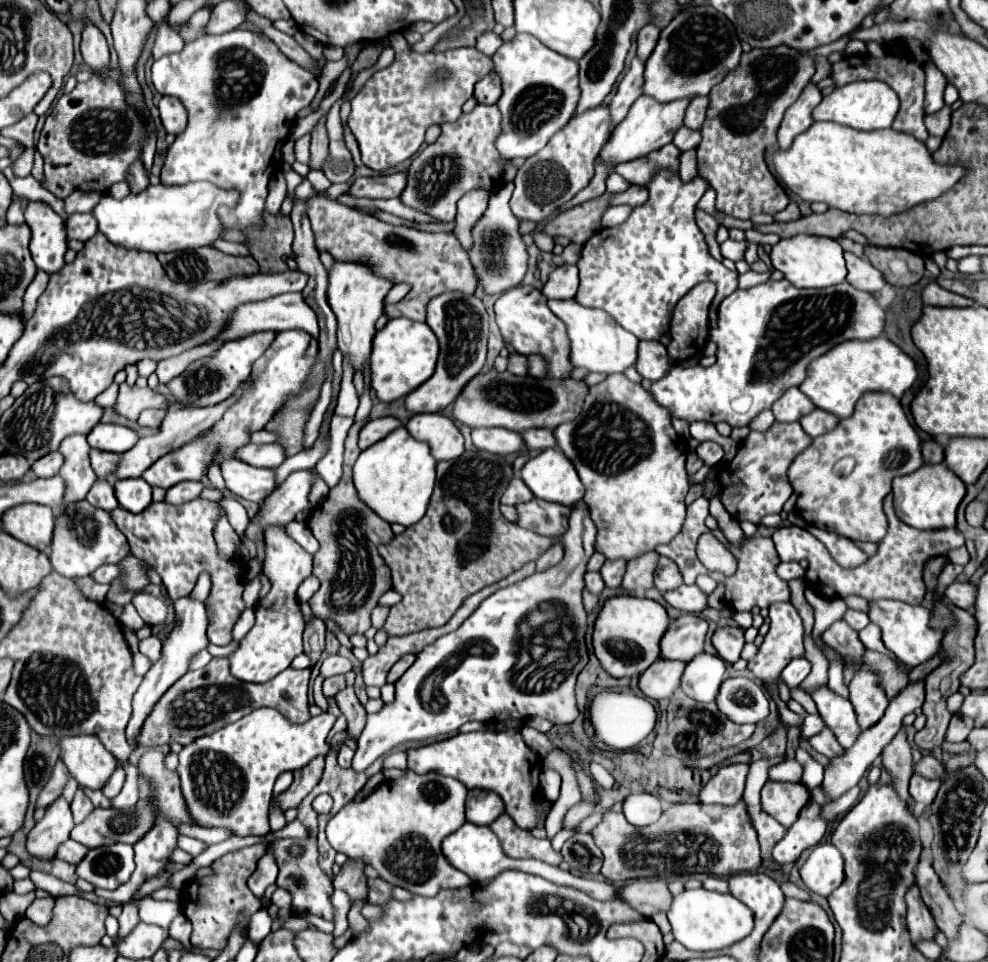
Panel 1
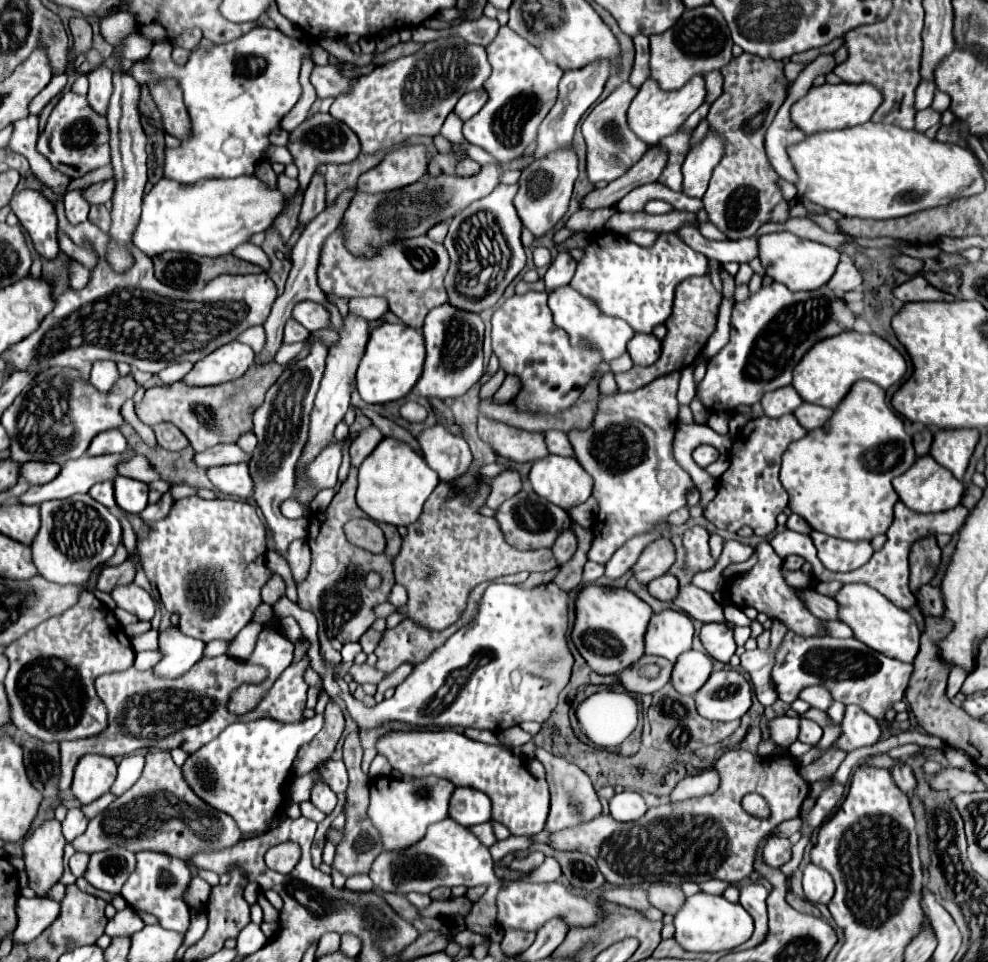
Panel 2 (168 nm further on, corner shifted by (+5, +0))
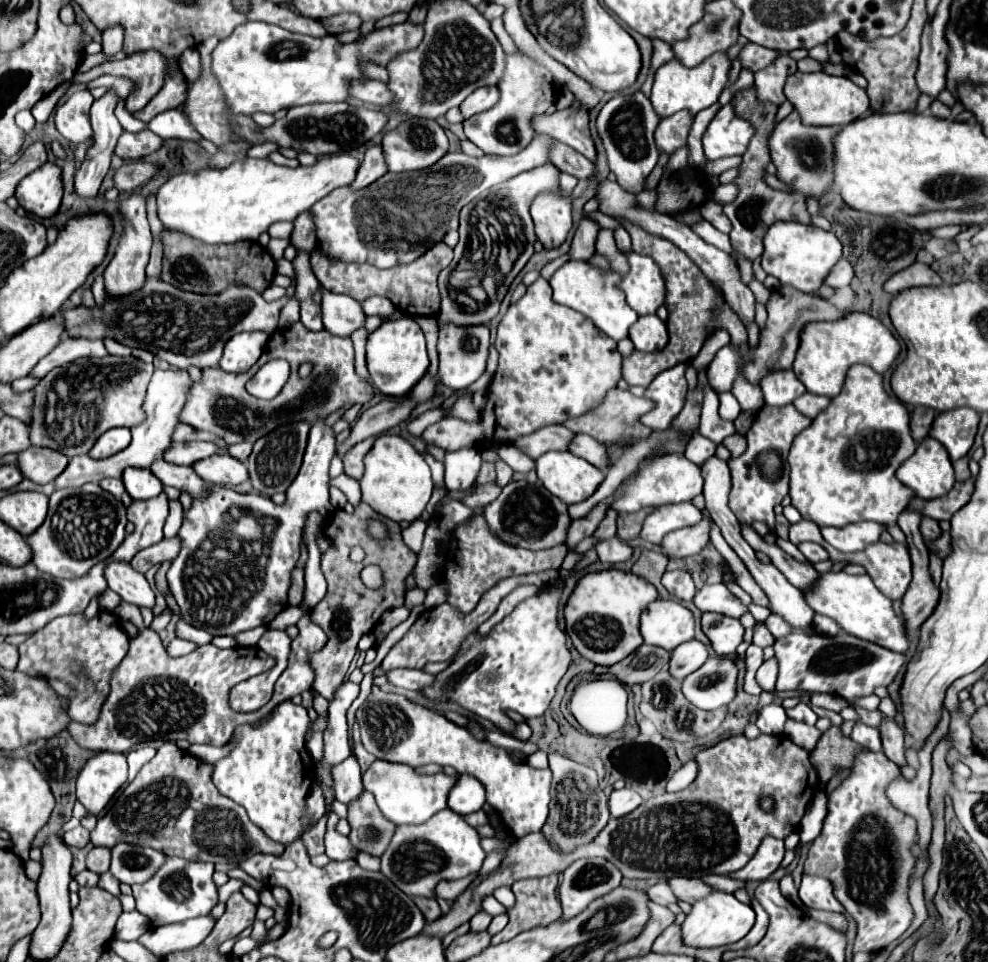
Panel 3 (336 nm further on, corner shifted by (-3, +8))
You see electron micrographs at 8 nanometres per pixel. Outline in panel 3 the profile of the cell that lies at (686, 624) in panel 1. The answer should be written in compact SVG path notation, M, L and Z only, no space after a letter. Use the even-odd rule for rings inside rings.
M655 600L651 602L643 616L641 616L641 636L645 640L645 644L653 644L653 646L661 646L665 650L675 650L679 644L689 642L693 638L695 632L695 618L691 614L689 608L685 608L681 602L677 600Z

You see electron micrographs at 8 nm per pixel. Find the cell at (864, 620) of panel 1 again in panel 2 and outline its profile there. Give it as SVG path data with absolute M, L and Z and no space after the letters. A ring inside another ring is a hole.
M799 588L797 592L803 592L803 602L807 604L807 610L815 616L819 616L819 620L837 620L837 604L833 598L819 594L813 588Z

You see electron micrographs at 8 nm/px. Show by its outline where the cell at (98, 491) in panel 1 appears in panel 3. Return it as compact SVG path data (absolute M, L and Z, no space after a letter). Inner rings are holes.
M107 478L107 480L101 480L99 486L101 486L103 490L107 490L107 492L111 492L111 494L117 496L117 498L121 498L121 494L125 492L123 480L119 480L119 478Z

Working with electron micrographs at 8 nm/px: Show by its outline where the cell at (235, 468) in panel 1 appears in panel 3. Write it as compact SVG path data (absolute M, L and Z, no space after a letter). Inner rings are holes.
M229 454L211 456L209 460L199 460L199 464L193 464L193 470L209 484L237 486L249 480L247 466Z

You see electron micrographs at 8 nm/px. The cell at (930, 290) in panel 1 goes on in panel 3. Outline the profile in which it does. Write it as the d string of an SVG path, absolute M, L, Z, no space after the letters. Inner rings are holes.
M911 264L911 268L905 268L903 272L897 272L887 280L885 290L891 294L899 294L907 288L921 288L921 286L941 286L943 280L937 272L933 272L927 264Z

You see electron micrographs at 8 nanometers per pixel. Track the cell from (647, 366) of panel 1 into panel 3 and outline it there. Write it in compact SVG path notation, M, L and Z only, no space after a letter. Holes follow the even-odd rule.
M641 316L631 326L629 338L635 344L635 348L641 350L641 352L657 352L657 350L663 350L665 344L669 342L667 326L657 316Z

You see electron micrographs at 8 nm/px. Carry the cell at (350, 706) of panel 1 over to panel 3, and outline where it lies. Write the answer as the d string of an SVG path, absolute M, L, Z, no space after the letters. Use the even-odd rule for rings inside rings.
M363 790L361 796L349 804L347 820L351 824L349 840L355 850L371 856L381 856L387 850L395 824L379 812L371 792Z

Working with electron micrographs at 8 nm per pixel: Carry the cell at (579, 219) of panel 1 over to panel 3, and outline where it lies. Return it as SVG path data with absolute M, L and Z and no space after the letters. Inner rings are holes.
M677 112L675 116L661 120L655 130L655 144L659 154L671 156L675 150L683 148L687 144L691 122L693 122L693 116L687 116L687 112Z

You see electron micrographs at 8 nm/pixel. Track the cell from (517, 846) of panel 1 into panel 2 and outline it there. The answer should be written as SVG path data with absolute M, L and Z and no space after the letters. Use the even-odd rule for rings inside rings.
M483 822L483 824L477 824L477 826L471 826L469 828L485 846L491 846L495 842L495 836L493 836L493 830L491 830L491 824L489 822Z

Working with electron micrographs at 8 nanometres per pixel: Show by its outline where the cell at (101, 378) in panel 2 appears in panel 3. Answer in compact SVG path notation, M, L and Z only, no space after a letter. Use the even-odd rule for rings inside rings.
M61 340L45 358L39 360L39 364L31 370L29 376L43 378L51 368L57 368L59 364L71 364L71 360L77 360L79 356L107 356L107 348L101 340Z

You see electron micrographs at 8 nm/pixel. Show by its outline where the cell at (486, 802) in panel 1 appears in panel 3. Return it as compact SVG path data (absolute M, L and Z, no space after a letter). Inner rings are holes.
M459 776L459 784L455 784L447 802L453 812L467 816L483 808L485 788L483 784L479 784L479 780L473 780L471 776Z

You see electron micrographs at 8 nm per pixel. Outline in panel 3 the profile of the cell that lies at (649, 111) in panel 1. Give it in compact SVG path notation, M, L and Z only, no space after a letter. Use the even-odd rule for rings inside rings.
M725 52L709 56L695 68L683 68L683 64L679 64L677 60L663 64L663 68L659 68L659 72L655 74L655 82L653 82L653 90L651 90L651 104L653 104L655 114L659 118L667 118L679 110L689 110L691 114L697 114L701 110L709 108L711 104L717 102L719 94L723 92L723 88L727 84L729 68L731 68L731 64L729 64L729 58Z

